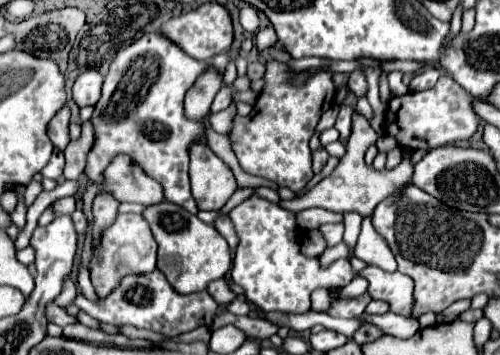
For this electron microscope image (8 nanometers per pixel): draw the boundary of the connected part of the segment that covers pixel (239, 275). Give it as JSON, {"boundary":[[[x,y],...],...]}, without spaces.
{"boundary":[[[251,196],[229,212],[229,220],[239,238],[231,280],[243,288],[249,302],[265,312],[303,314],[311,308],[309,294],[315,288],[343,288],[355,278],[349,260],[337,260],[329,268],[321,268],[317,258],[303,256],[299,252],[301,230],[297,228],[295,214],[277,204]]]}

